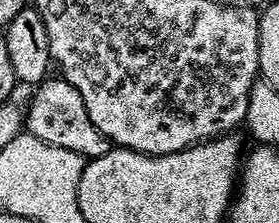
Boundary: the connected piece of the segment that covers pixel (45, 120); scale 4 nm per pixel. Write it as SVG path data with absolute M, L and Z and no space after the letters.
M47 77L33 88L34 96L30 99L30 108L24 111L24 127L29 134L40 137L48 145L56 145L60 149L72 149L72 153L87 160L100 157L112 150L110 138L88 117L88 109L84 109L84 97L67 79Z

